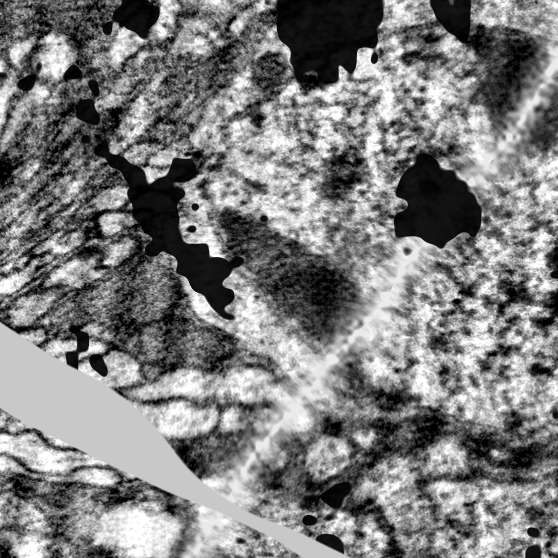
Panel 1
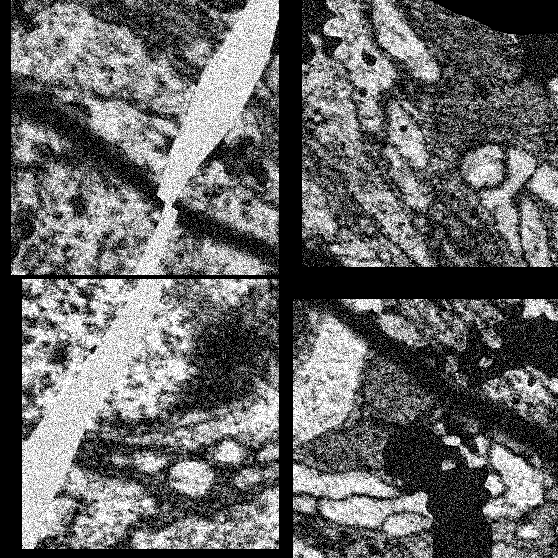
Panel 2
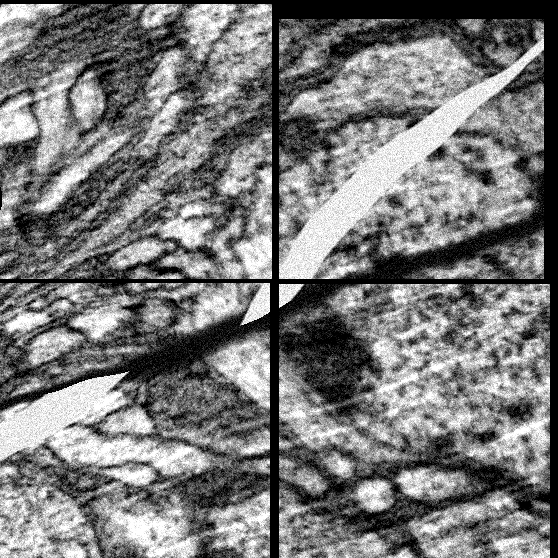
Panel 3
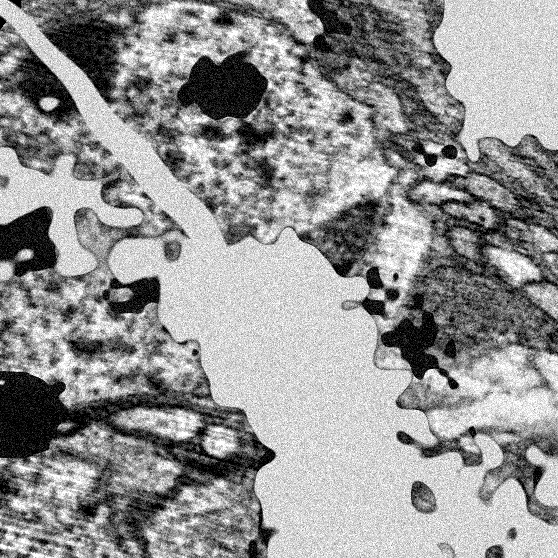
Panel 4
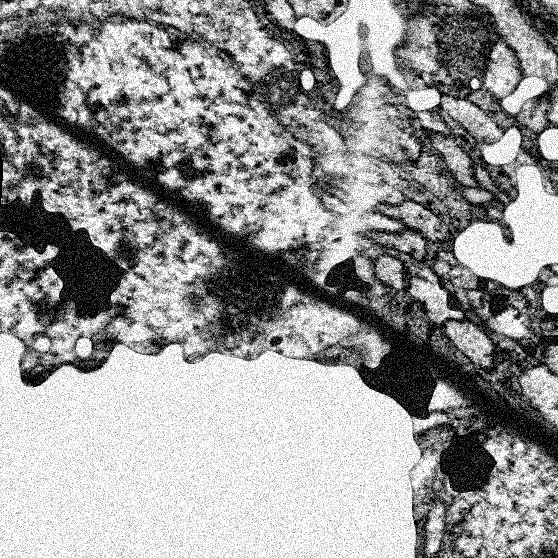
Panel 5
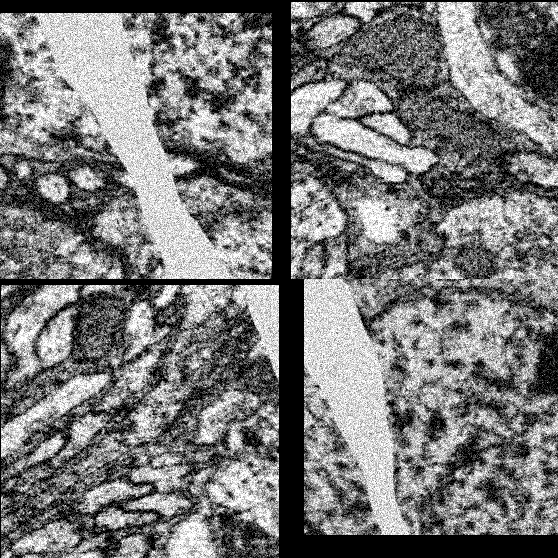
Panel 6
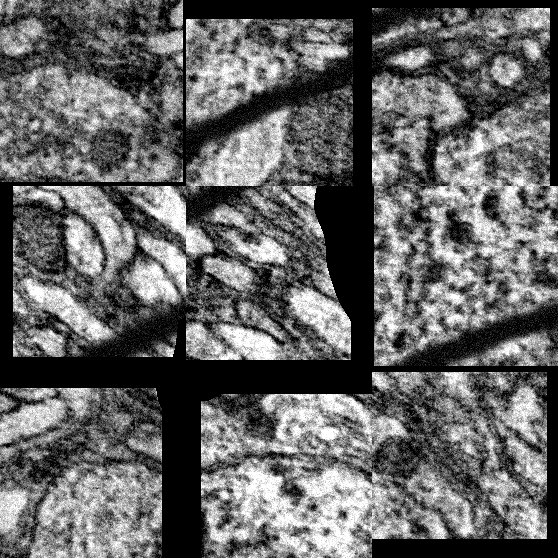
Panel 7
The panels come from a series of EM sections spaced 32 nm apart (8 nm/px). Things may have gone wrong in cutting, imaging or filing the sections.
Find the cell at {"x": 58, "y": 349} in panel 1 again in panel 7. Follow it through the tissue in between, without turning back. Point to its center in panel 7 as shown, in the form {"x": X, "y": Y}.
{"x": 194, "y": 340}

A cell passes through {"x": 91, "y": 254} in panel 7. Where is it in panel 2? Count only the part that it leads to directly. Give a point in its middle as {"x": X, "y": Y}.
{"x": 483, "y": 167}

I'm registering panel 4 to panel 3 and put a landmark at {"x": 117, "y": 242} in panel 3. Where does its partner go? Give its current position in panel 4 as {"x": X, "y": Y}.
{"x": 512, "y": 185}

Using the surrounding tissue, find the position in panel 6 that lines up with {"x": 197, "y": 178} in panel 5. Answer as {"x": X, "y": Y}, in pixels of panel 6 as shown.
{"x": 394, "y": 427}

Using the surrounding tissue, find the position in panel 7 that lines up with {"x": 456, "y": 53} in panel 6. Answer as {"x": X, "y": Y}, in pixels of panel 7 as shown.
{"x": 273, "y": 132}

